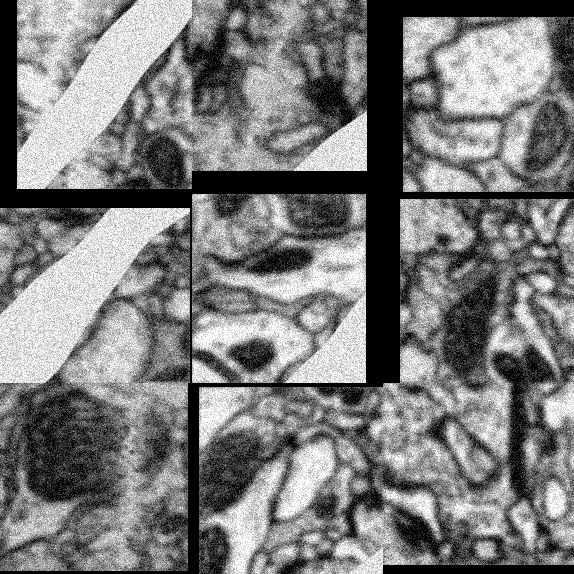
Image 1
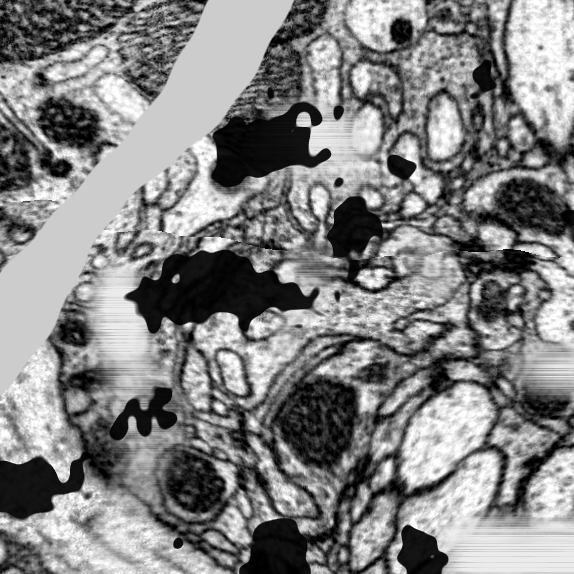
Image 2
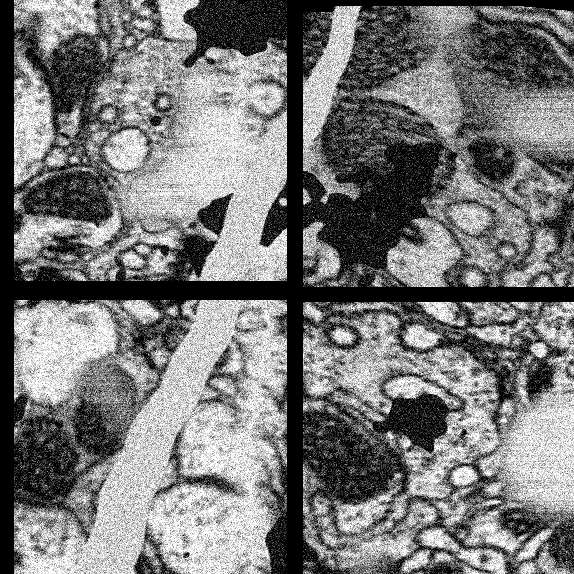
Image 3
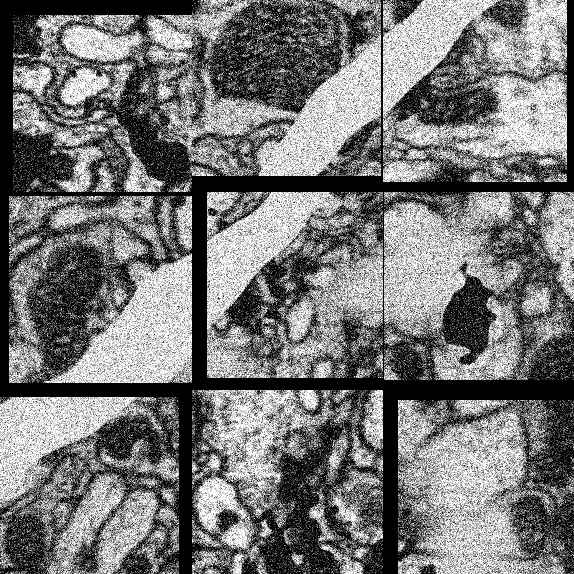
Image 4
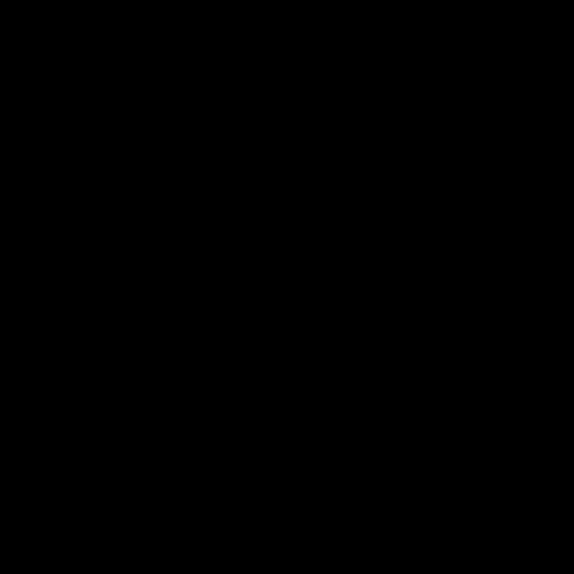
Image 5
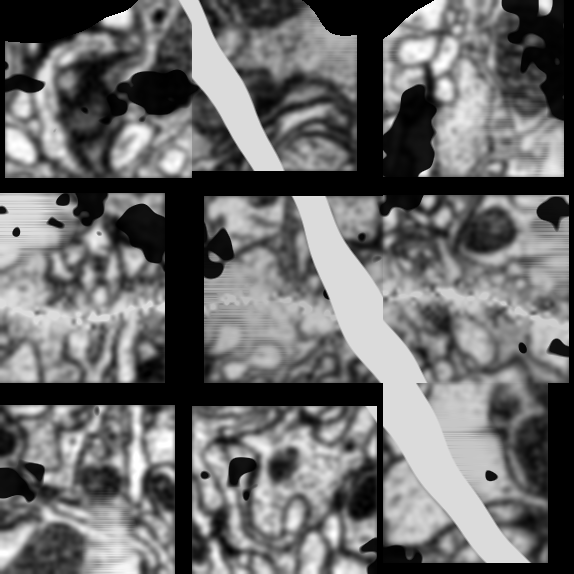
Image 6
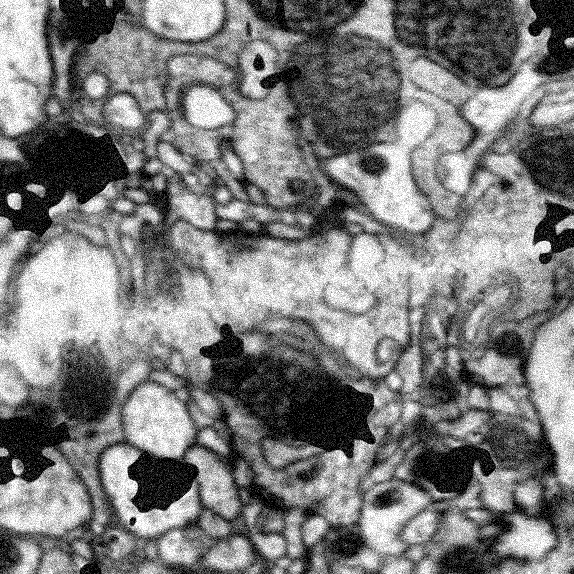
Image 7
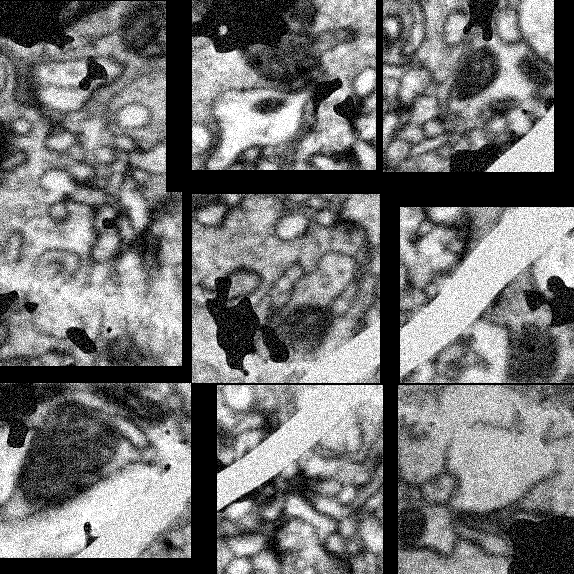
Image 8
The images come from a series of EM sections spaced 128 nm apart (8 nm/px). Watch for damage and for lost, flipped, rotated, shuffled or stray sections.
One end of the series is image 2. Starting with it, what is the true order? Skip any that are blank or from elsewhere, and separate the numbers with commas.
2, 7, 3, 8, 6, 1, 4

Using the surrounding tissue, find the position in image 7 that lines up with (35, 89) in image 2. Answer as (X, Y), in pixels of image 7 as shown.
(491, 113)

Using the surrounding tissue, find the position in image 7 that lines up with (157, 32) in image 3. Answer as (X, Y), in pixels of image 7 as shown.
(142, 15)

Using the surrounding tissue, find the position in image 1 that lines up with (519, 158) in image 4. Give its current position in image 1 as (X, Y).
(322, 304)

